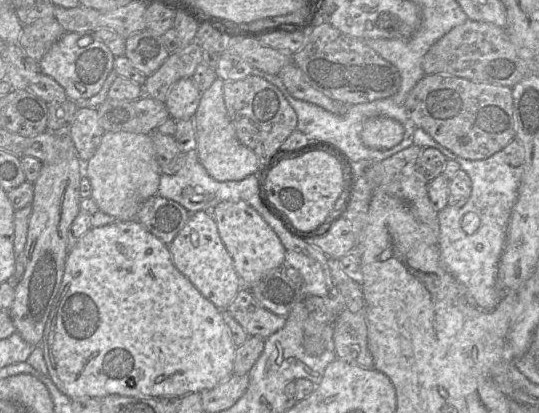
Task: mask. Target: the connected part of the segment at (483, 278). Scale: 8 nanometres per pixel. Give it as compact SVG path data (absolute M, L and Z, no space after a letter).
M415 129L412 144L422 148L434 148L448 160L454 160L467 173L472 182L472 192L462 206L447 205L437 213L439 221L439 260L443 268L466 290L472 303L482 311L495 308L501 297L497 285L497 269L502 253L508 221L518 195L521 168L510 166L500 151L483 160L459 157L437 143L429 134Z

